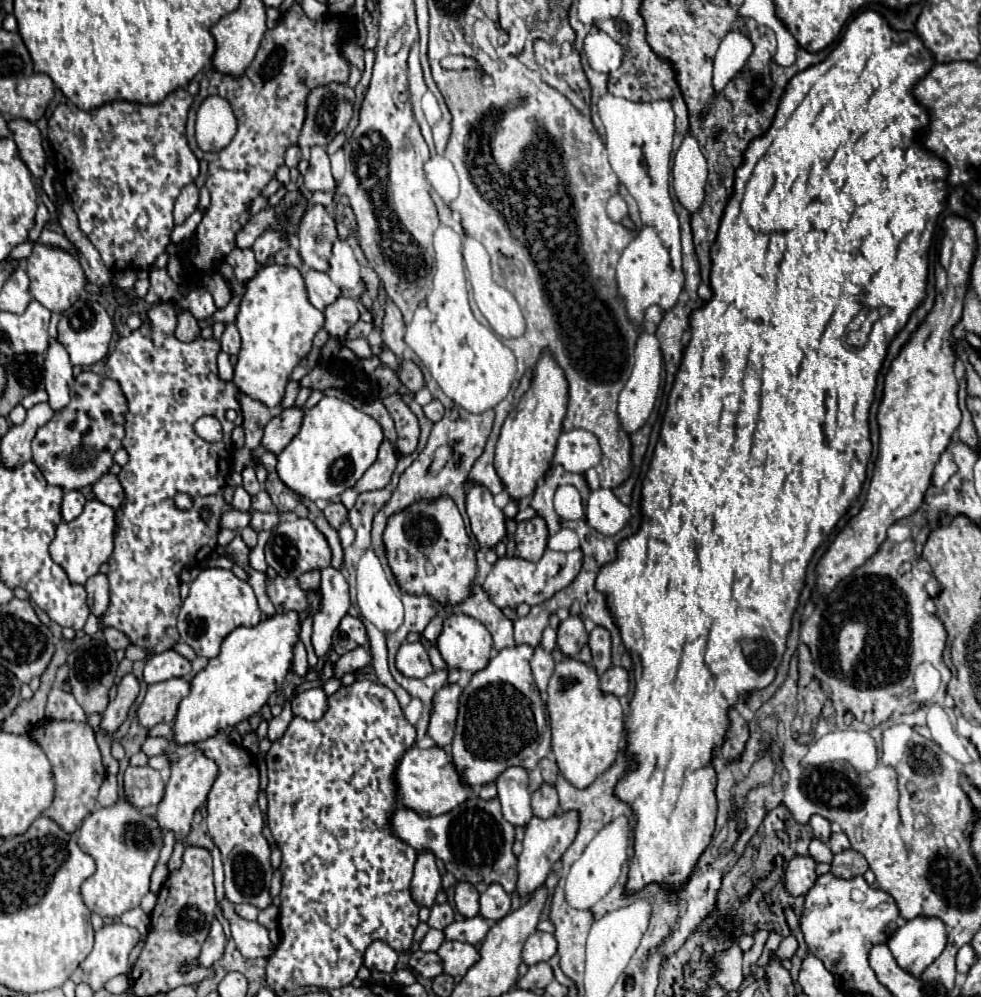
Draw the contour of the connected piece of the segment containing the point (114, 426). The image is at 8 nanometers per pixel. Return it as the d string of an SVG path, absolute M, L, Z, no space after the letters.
M81 371L69 389L71 401L39 427L33 437L33 461L47 479L65 491L97 483L115 463L113 455L125 437L127 399L117 381L95 371Z

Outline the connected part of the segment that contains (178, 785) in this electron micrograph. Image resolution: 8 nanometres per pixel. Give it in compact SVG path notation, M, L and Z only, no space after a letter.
M191 751L189 755L181 755L171 765L171 777L165 785L165 793L161 803L157 805L155 821L161 831L173 831L175 841L183 841L189 835L191 819L195 809L205 803L207 791L211 789L211 783L215 781L215 763L207 759L205 755L199 755L199 751Z

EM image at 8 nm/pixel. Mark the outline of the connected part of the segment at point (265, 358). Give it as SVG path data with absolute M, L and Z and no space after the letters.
M267 263L249 281L247 293L237 315L237 329L241 333L241 351L237 355L233 383L241 393L275 409L283 401L285 385L291 371L311 351L313 337L323 329L325 317L307 299L305 281L295 267Z

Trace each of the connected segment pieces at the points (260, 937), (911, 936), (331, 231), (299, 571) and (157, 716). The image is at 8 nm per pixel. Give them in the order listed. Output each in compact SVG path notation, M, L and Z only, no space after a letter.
M229 899L219 901L219 907L223 911L223 917L229 921L233 941L243 957L255 959L255 957L269 957L273 955L273 947L269 941L269 933L263 925L257 921L247 921L235 913L235 905Z
M917 915L909 919L887 941L891 953L905 971L921 975L943 951L947 943L947 929L939 917Z
M313 205L301 219L299 227L299 253L303 263L315 271L329 269L331 247L337 239L335 219L327 213L323 205Z
M297 519L297 521L279 523L271 531L271 537L265 545L265 557L267 557L267 565L273 567L277 575L297 579L307 571L313 571L313 569L321 571L323 567L327 567L331 563L331 549L323 533L309 519Z
M177 677L149 685L143 705L137 711L137 717L143 727L153 727L157 723L173 725L179 703L189 693L189 679Z

